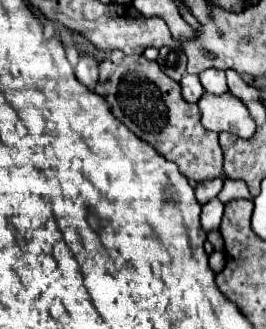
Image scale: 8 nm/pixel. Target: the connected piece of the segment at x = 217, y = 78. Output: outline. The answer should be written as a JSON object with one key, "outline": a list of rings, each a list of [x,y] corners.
{"outline":[[[207,69],[199,75],[205,91],[209,93],[225,93],[229,91],[227,89],[227,79],[225,79],[225,71],[219,71],[219,69]]]}

